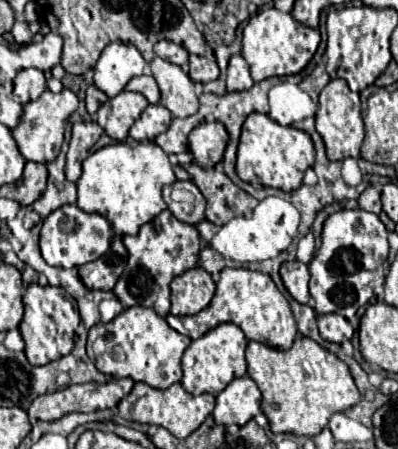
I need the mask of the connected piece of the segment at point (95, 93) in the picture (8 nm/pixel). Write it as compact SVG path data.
M90 85L88 91L86 91L86 109L90 115L94 115L98 111L98 107L106 101L108 97L96 87L96 85Z

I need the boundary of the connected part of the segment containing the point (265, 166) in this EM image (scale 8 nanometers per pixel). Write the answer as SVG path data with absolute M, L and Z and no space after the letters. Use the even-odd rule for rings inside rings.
M252 113L246 119L240 135L238 161L236 161L236 173L242 181L290 193L302 185L304 171L312 165L314 165L314 145L308 133L296 127L282 127L264 113Z

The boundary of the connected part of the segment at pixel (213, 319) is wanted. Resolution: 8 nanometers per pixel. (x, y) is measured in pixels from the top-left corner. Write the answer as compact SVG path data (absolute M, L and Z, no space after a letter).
M222 269L220 279L216 283L216 295L206 309L190 316L169 314L166 321L179 333L184 333L186 329L186 335L190 339L198 339L216 325L230 321L244 331L248 341L260 341L278 349L292 347L296 337L296 321L286 297L278 291L270 275L250 269Z

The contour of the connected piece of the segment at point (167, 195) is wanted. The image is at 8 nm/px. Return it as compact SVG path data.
M176 181L174 185L168 185L162 193L168 209L178 221L196 225L204 219L206 199L192 181Z

